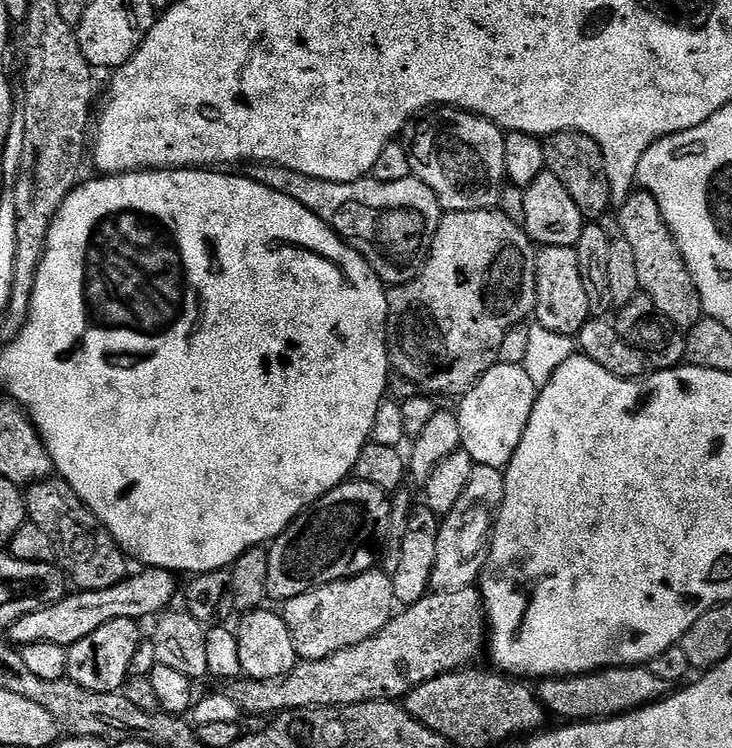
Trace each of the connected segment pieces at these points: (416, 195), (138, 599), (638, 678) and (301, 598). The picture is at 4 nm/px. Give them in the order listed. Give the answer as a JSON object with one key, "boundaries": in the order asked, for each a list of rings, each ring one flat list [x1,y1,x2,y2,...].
{"boundaries":[[[256,162,249,168,249,179,302,202,302,206,318,214,322,222,329,224,340,237,363,254,385,286,410,282,424,269,424,261,428,259,428,250,440,225,442,209,434,190,415,176,408,176,402,182,378,182,365,178,332,183,286,170,276,164]],[[147,567,147,568,141,569,140,571,142,572,138,574,133,573,132,575,129,575,129,577,124,579,122,582,116,583,114,587,108,587,106,590,100,590,100,591,85,592,83,590,78,590,78,591,73,592,74,594,69,593,68,595,65,595,63,599,58,600,55,603,51,604,50,607,44,607,42,610,32,611,30,614,24,615,23,618,19,619,18,622,12,624,11,627,8,629,9,641,18,646,23,646,25,644,42,643,42,644,62,645,64,647,69,648,77,644,77,642,81,641,82,638,88,637,90,634,94,632,94,630,98,630,99,626,105,625,106,622,116,621,116,620,134,620,134,621,140,622,140,621,143,621,142,618,148,618,162,611,171,602,175,592,177,595,177,592,178,592,178,586,176,590,177,577,173,573,166,571,164,568]],[[646,666,602,668,599,672,583,672,580,676,549,676,537,684,540,685,535,685,534,691,544,705,545,713,552,715,553,712,564,722,610,720,665,699,670,692,670,685,650,674]],[[380,571,363,572,283,601,282,615,301,661,330,658,338,650,358,646,358,642,366,642,366,638,378,634,392,621,398,608,394,586,391,575]]]}

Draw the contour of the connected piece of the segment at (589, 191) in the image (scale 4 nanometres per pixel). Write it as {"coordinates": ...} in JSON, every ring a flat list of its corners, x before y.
{"coordinates":[[555,132,544,140,546,162,544,167,562,186,566,186,566,194,574,198,574,206,583,214,585,221,596,222,613,207,612,191,606,178,602,150,594,138,581,132]]}

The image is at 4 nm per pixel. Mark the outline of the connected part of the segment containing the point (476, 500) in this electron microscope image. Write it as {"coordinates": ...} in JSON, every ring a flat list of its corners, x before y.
{"coordinates":[[494,466,473,467,470,474,470,482,464,487,464,493,457,496,456,504,443,517,440,533,438,534,438,554,434,558,434,570,432,571,432,592,449,592,450,590,466,590,473,587,480,579,480,573,484,567,486,559,485,553,467,552,460,539,464,536,464,531,468,528,468,523,472,520,472,515,479,508,499,509,504,501,504,473]]}

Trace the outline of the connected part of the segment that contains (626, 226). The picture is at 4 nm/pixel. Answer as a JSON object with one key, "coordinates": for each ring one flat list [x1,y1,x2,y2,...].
{"coordinates":[[633,190,619,205,618,212,620,232,632,251,632,264,636,267,636,280,640,283,639,291,649,296,660,313,677,328,687,330,694,327,702,318,700,295,658,202,646,190]]}

